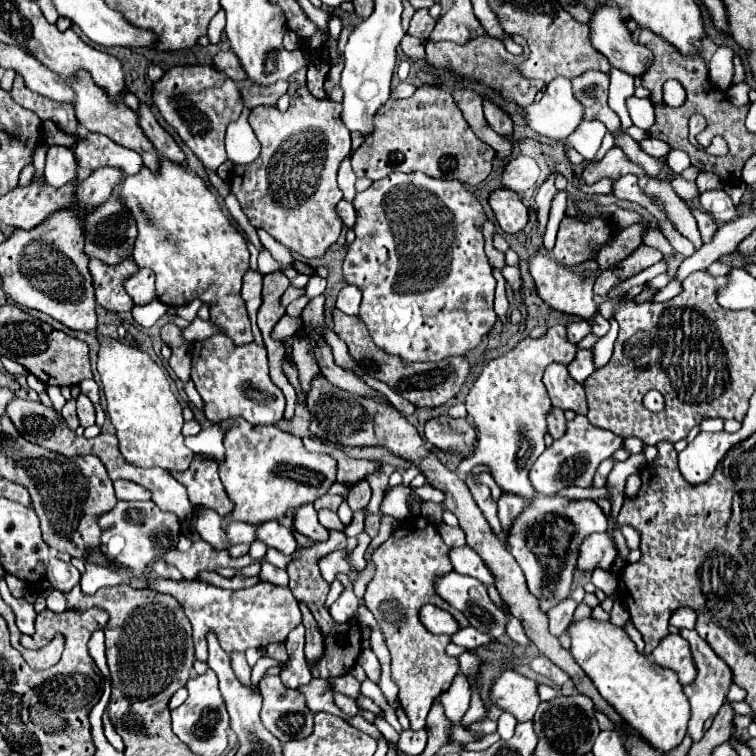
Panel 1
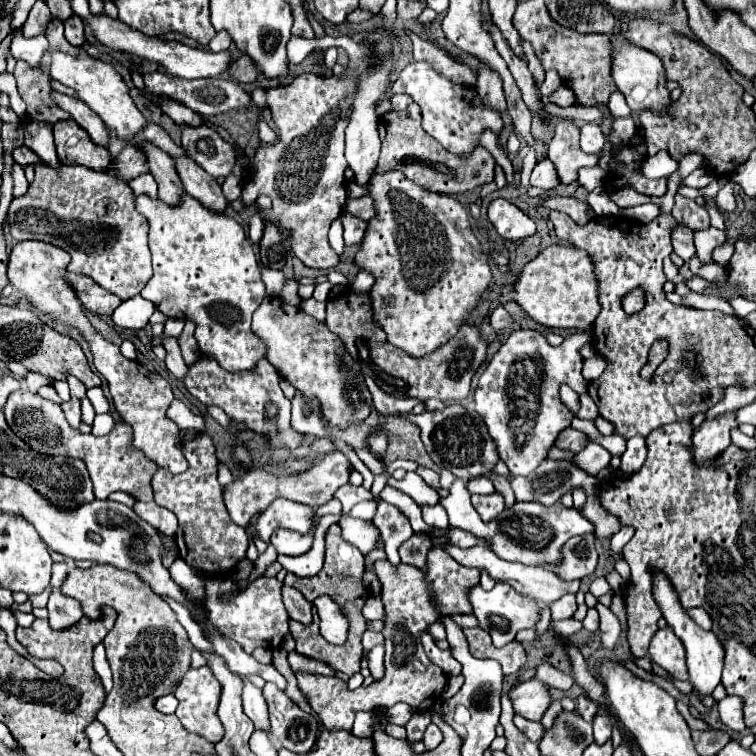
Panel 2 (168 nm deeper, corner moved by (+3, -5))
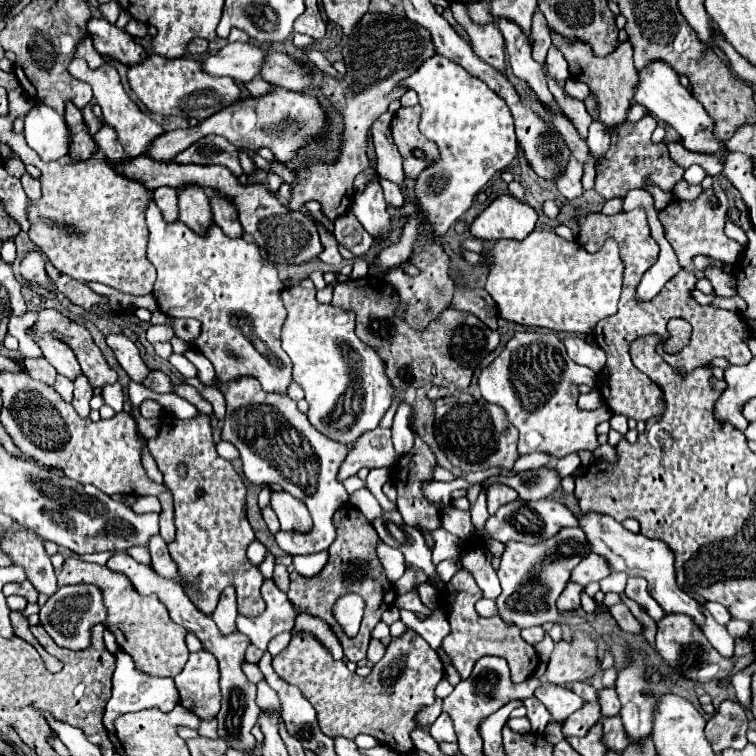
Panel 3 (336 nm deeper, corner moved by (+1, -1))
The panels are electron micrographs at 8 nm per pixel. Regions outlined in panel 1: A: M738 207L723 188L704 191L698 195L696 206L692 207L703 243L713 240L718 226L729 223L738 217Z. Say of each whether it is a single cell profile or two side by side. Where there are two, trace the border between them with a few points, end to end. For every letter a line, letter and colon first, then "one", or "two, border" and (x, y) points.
A: two, border (695, 206), (700, 207), (719, 224)

